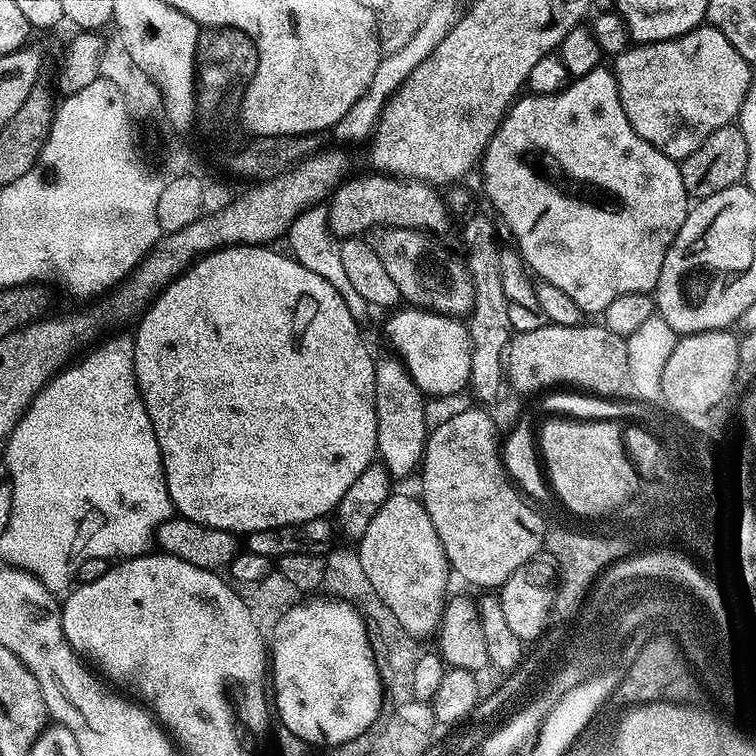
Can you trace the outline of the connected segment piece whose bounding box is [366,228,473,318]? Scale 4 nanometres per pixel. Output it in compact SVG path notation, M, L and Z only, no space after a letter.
M369 228L366 239L370 250L390 274L394 286L398 286L401 301L411 307L437 312L439 316L463 317L472 311L473 285L463 271L452 272L448 264L432 249L423 231L414 228Z

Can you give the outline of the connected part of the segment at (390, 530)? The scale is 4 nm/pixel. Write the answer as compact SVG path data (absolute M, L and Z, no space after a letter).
M393 494L386 502L382 502L382 510L374 514L370 526L366 526L366 534L358 541L358 555L362 576L374 586L378 597L386 602L386 606L394 612L406 630L417 638L424 638L439 629L440 616L444 613L446 597L449 595L450 569L446 554L442 550L442 542L438 538L438 530L434 530L434 522L430 522L430 514L426 514L423 503L413 496Z

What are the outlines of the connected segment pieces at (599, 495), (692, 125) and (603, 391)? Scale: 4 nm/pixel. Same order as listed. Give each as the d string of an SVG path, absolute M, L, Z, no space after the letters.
M548 418L541 428L538 428L538 451L542 457L543 471L547 483L554 493L555 499L567 500L572 508L580 512L608 512L610 505L619 501L627 494L627 482L632 481L624 456L620 453L622 445L621 425L611 424L611 419L579 420L569 418Z
M711 26L695 28L673 40L629 46L615 57L614 64L622 110L626 110L630 126L634 126L646 142L677 162L694 154L694 150L698 150L714 130L733 123L739 117L742 102L754 83L753 65L748 64L734 46L730 46L726 34Z
M547 322L541 323L539 326L532 327L528 332L516 332L511 337L511 343L507 346L506 351L506 380L509 384L512 383L514 387L520 392L536 392L539 388L542 390L552 390L557 386L575 386L577 389L583 390L588 394L595 394L601 398L612 398L616 391L620 387L624 388L628 378L628 366L627 366L627 339L623 336L611 332L607 326L603 323L597 322L597 324L587 324L587 322L581 322L574 326L558 326L557 324L550 324Z

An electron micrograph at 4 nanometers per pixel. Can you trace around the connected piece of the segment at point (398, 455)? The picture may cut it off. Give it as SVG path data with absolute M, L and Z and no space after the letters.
M398 358L376 360L374 374L374 406L376 407L376 451L389 476L408 476L421 467L424 448L428 444L426 397Z

